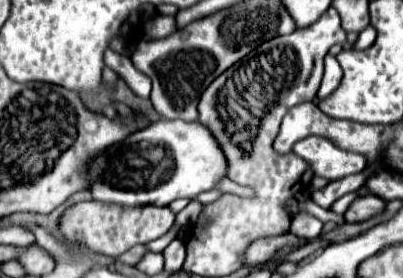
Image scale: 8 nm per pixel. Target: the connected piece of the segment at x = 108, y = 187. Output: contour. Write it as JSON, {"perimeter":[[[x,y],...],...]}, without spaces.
{"perimeter":[[[158,119],[148,123],[124,141],[94,155],[82,171],[92,199],[122,207],[166,207],[178,197],[194,199],[198,193],[214,189],[224,175],[226,157],[212,133],[198,121],[186,123],[178,119]]]}

